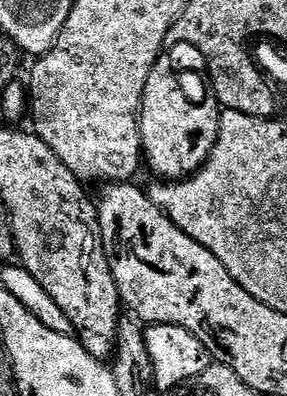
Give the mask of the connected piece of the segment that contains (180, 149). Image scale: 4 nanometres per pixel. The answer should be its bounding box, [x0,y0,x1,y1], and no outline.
[140,57,220,181]

